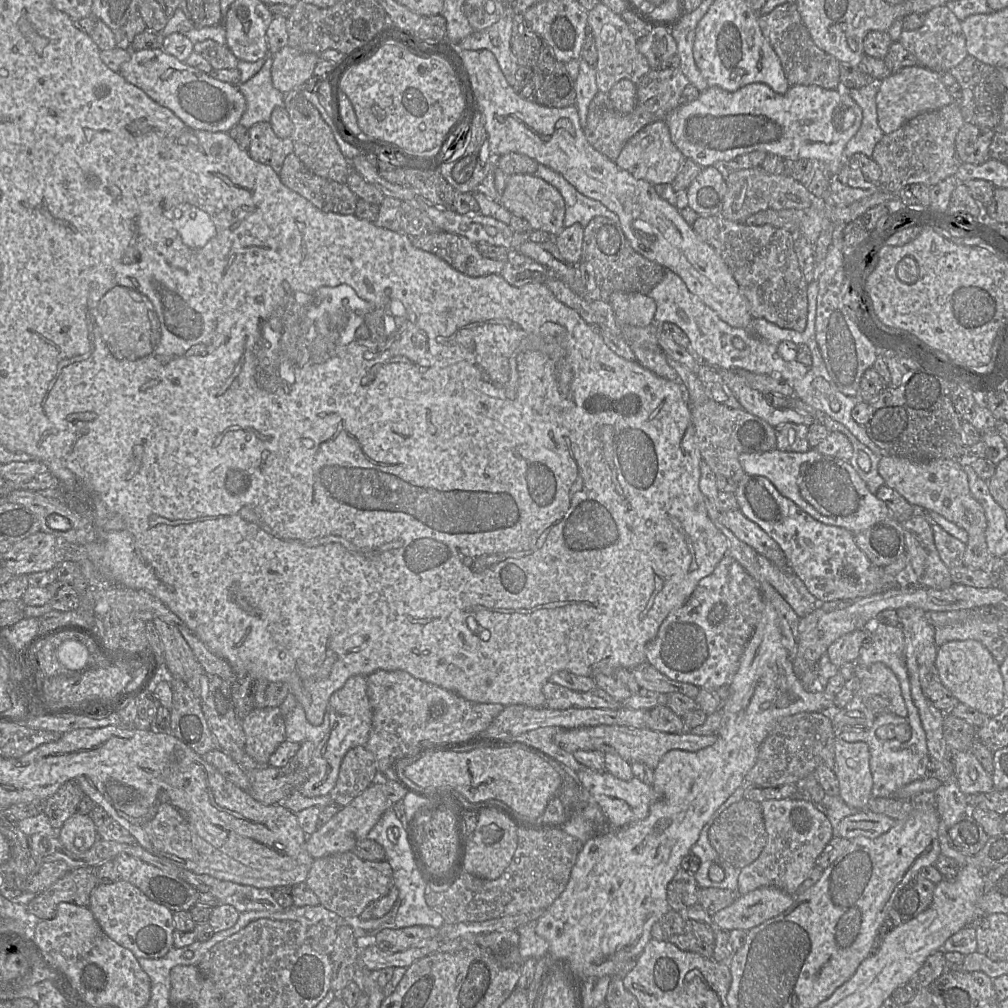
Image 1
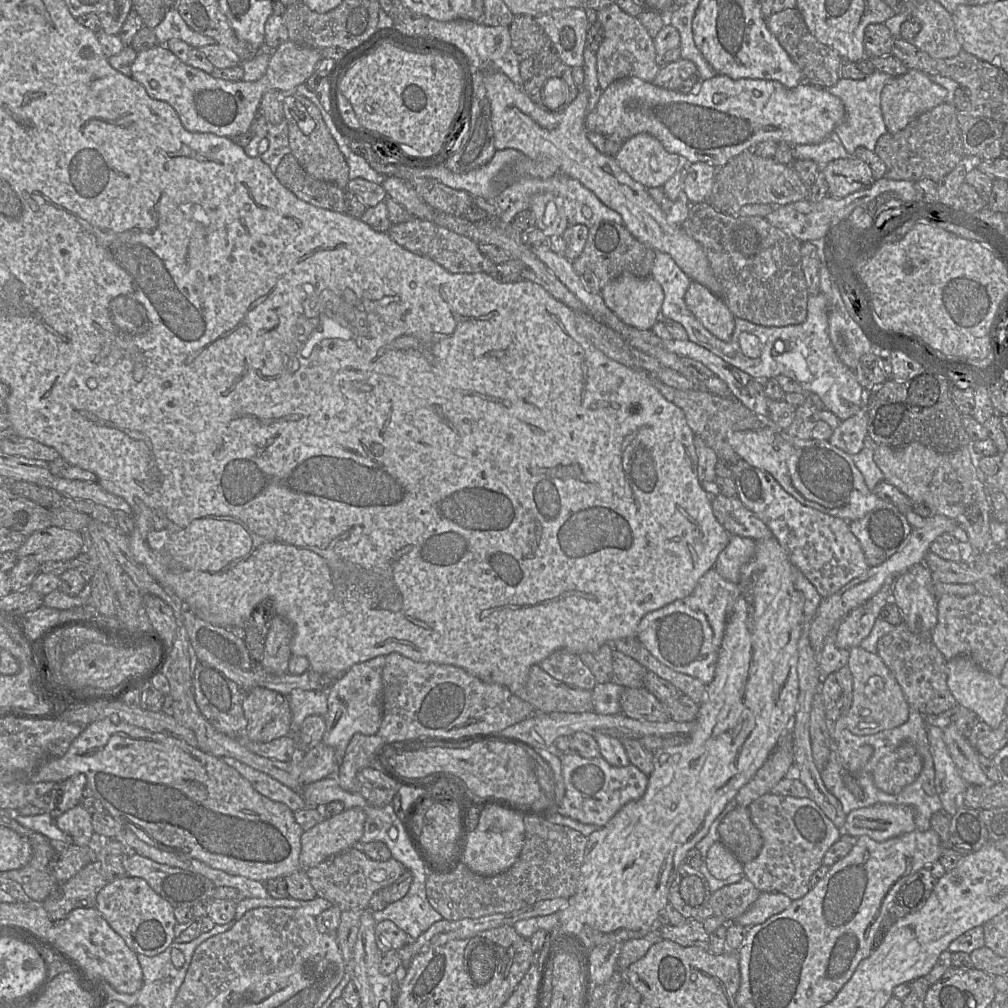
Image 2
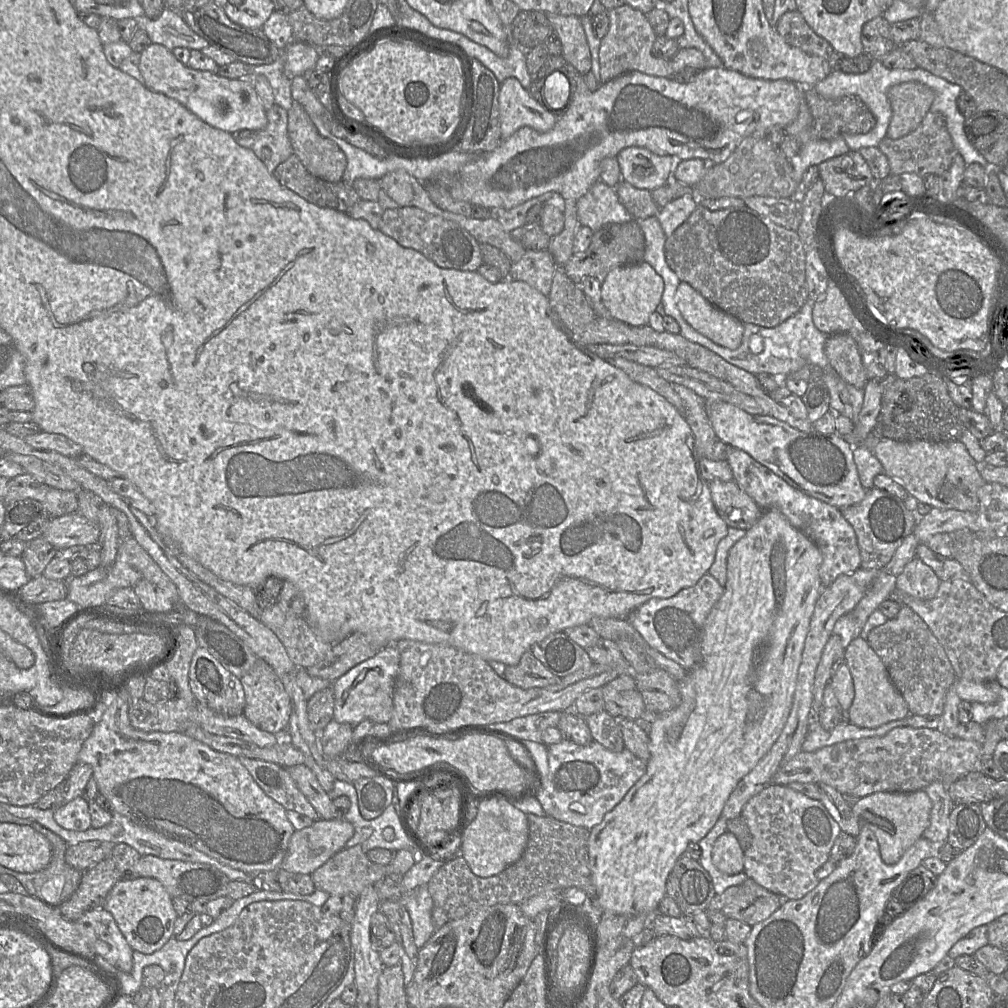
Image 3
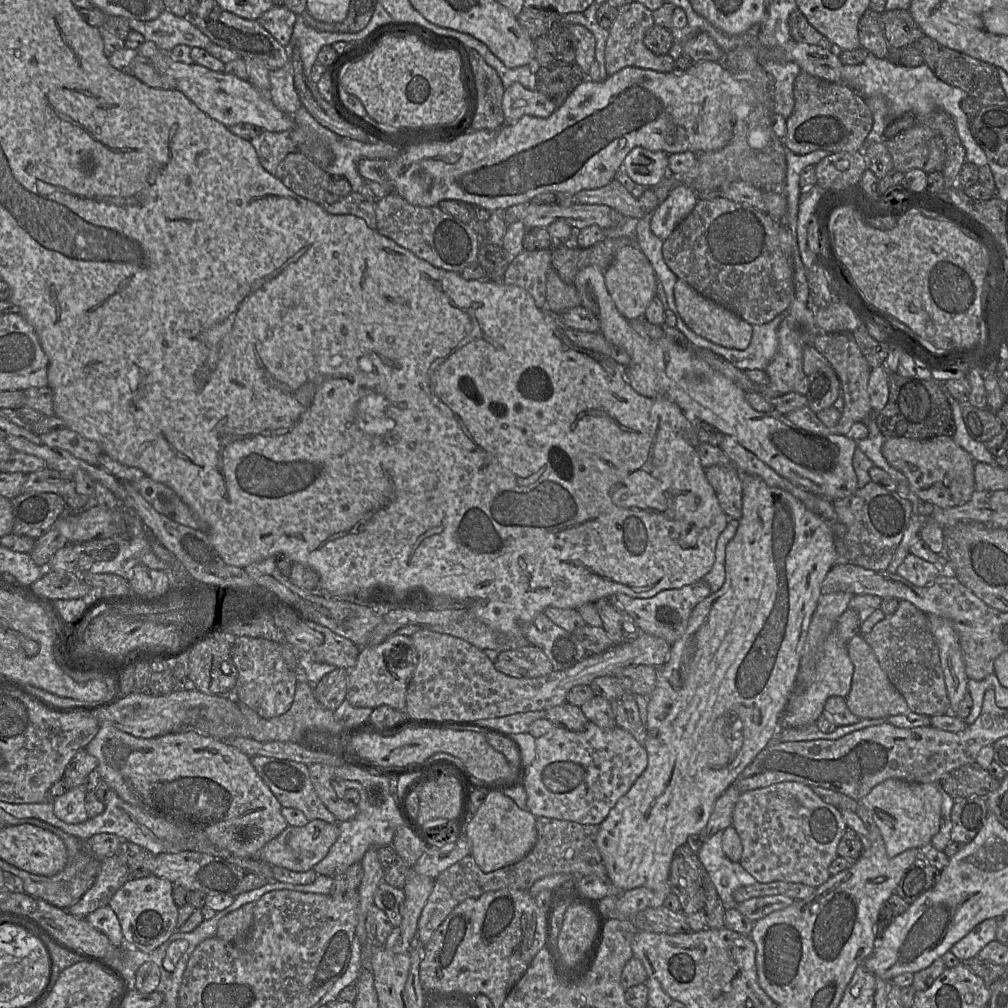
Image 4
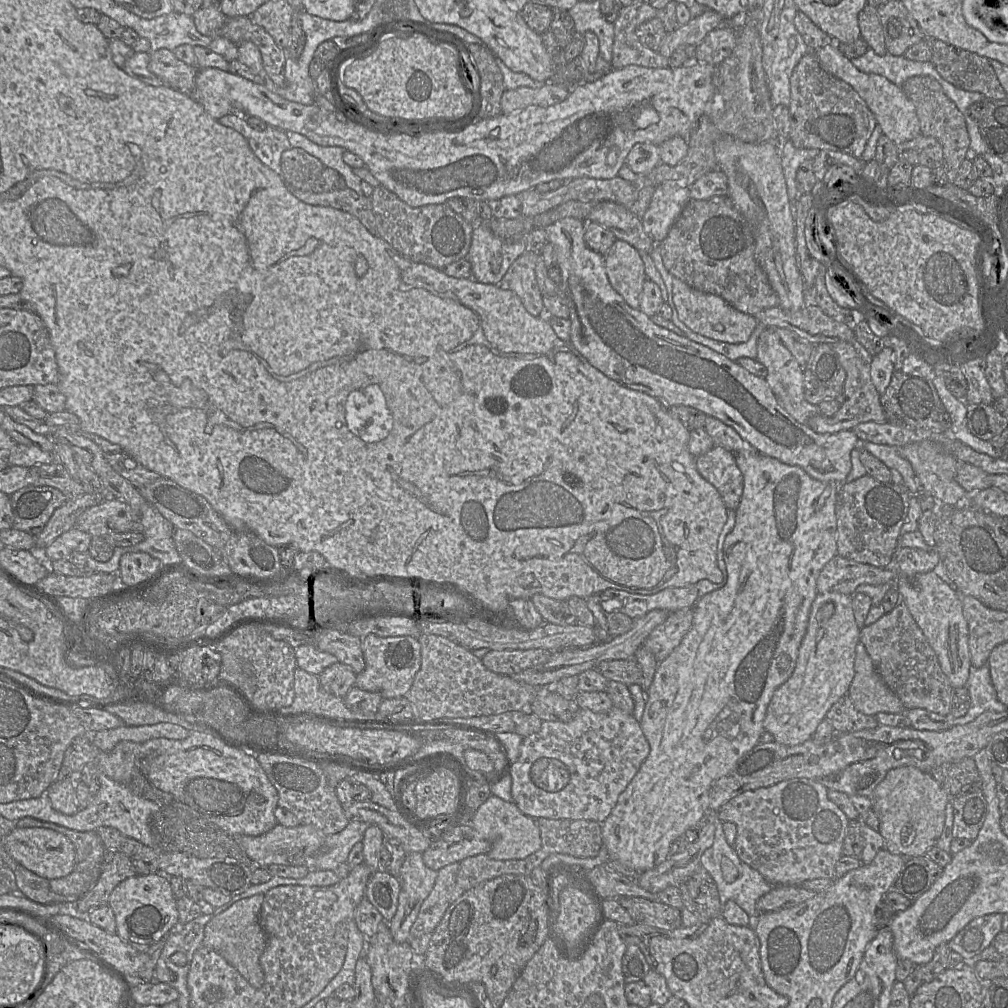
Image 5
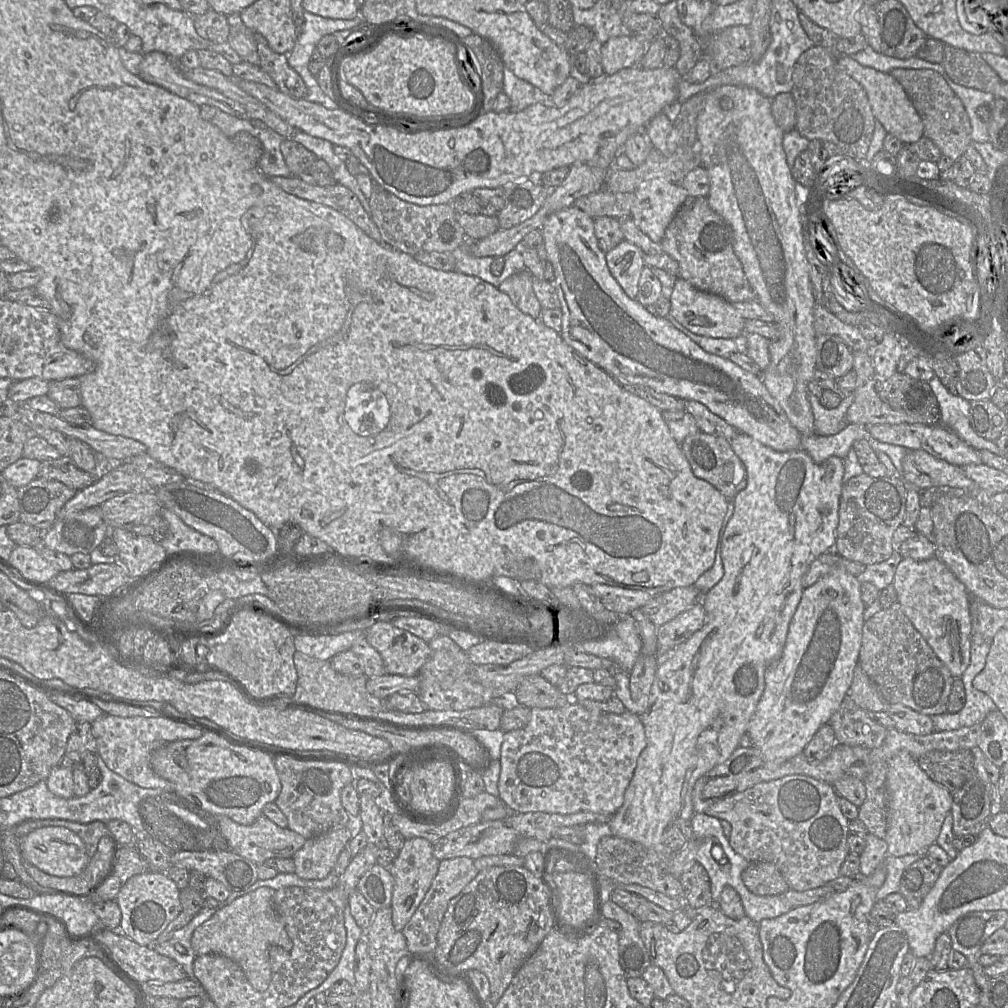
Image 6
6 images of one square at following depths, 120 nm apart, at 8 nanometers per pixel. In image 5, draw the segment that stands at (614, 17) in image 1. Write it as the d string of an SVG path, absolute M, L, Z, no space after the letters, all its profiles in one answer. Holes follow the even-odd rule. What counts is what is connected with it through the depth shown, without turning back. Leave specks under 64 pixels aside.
M644 1L622 7L614 23L612 69L621 69L629 65L646 68L669 66L669 58L644 47L635 34L640 24L655 17L657 10Z

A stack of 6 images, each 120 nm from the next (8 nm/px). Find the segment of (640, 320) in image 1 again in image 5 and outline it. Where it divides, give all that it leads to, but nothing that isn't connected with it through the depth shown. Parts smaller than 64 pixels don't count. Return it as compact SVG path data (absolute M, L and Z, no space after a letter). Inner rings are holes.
M616 240L605 254L610 284L632 308L639 309L640 294L647 279L639 251L623 240Z

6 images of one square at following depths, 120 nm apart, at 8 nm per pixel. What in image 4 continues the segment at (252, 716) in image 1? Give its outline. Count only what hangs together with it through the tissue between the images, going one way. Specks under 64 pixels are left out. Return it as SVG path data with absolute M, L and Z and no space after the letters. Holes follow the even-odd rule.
M238 636L230 650L237 670L237 682L232 697L265 719L284 714L294 699L297 676L283 658L282 648L283 645L264 638Z

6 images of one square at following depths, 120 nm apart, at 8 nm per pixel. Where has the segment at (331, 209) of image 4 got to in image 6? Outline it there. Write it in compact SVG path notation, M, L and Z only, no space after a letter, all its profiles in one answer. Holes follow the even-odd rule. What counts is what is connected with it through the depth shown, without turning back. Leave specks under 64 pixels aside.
M273 176L271 181L285 192L301 199L329 206L353 221L366 235L378 243L382 237L375 222L365 211L358 197L346 186L336 183L330 186L308 184L297 176Z

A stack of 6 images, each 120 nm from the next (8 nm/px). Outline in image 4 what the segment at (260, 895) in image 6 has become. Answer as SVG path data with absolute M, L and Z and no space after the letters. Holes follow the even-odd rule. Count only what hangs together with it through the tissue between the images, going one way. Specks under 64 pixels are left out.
M248 902L223 916L215 936L231 944L241 944L252 926L254 906L255 902Z

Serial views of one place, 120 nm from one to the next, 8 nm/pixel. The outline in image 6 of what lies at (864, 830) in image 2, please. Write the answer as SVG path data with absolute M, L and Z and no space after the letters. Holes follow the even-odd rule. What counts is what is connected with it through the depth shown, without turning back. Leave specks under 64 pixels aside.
M901 751L889 760L886 791L887 831L884 839L888 844L887 854L901 857L927 852L929 846L936 842L943 821L951 811L952 793L930 779L907 751Z

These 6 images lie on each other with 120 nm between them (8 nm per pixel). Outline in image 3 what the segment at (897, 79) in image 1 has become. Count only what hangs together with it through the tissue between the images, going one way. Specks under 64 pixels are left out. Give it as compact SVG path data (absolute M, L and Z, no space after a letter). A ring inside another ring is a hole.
M904 82L890 87L887 97L892 116L886 137L898 139L914 131L930 110L934 91L919 82Z

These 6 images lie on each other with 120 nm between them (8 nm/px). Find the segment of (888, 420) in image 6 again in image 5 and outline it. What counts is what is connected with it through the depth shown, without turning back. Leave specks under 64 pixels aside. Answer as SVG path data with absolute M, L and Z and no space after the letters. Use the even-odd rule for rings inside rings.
M856 339L829 344L831 344L841 366L846 372L843 386L844 402L834 416L815 415L807 421L806 425L816 433L831 434L843 430L851 430L858 424L869 421L886 423L887 418L880 402L880 394L875 388L870 375L873 357Z

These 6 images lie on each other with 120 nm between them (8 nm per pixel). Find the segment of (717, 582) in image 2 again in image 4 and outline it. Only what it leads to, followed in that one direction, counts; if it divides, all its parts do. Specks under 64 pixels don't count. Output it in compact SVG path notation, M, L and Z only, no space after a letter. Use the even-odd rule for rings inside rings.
M704 580L677 589L665 589L650 598L633 598L623 593L613 596L618 607L627 612L643 633L663 638L671 645L685 632L695 606L712 593Z

